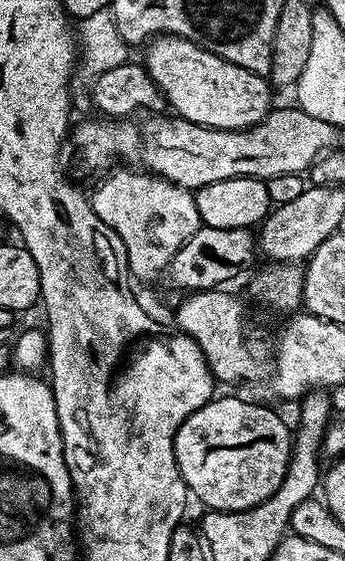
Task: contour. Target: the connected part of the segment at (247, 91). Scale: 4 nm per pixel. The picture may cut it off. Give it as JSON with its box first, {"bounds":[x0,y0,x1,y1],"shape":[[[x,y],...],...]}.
{"bounds":[146,34,273,130],"shape":[[[161,34],[146,43],[146,50],[147,74],[180,118],[214,130],[248,130],[263,121],[272,109],[273,90],[264,75],[229,64],[229,60],[209,52],[196,42],[179,38],[176,34]]]}

